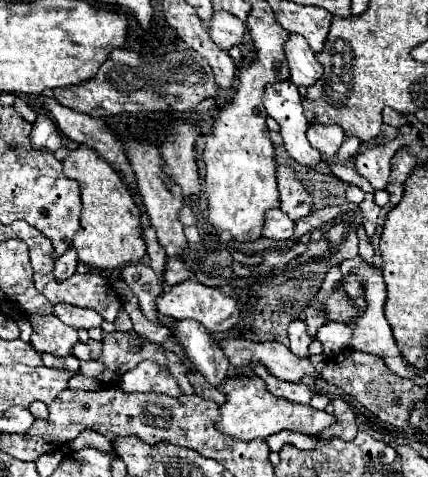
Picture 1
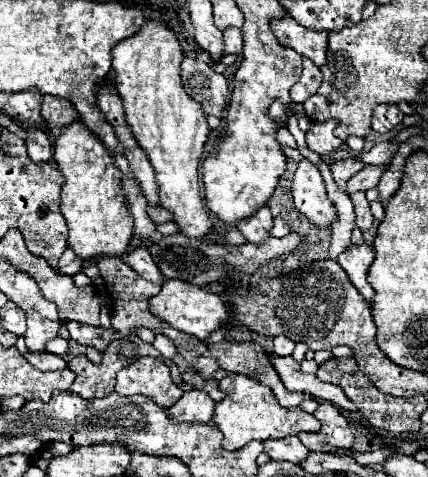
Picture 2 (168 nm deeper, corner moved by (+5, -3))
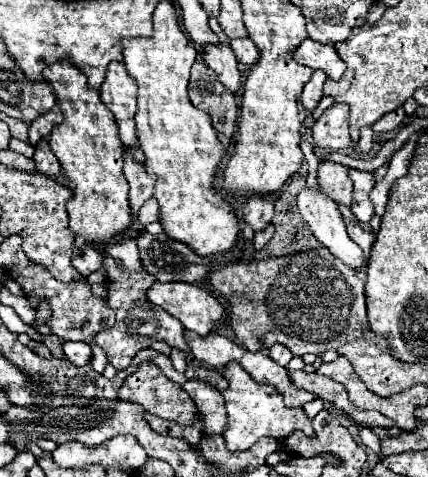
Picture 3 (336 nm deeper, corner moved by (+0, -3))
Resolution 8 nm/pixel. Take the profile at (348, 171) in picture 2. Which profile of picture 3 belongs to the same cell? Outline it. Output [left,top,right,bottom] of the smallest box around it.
[317,161,353,205]

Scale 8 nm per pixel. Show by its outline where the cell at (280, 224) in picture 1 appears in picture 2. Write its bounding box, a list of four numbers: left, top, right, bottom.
[238,205,272,243]

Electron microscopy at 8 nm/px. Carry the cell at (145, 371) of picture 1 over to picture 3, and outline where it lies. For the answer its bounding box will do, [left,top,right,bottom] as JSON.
[119,361,195,425]

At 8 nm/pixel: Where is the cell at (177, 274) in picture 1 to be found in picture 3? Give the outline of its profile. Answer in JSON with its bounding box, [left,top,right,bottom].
[105,239,143,271]

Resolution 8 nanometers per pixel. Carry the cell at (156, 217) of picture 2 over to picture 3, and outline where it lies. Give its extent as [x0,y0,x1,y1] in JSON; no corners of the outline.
[137,197,159,225]

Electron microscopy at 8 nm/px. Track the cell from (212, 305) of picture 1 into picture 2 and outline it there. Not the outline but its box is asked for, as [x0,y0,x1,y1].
[148,279,228,341]

